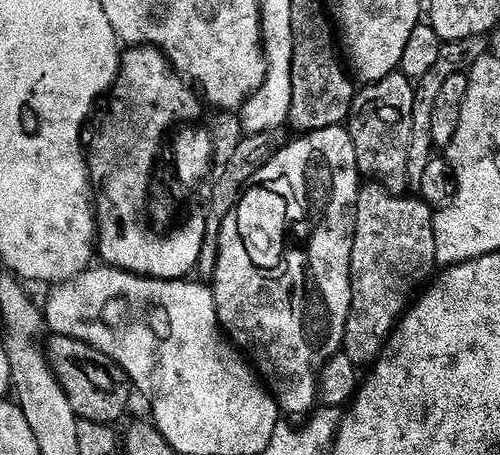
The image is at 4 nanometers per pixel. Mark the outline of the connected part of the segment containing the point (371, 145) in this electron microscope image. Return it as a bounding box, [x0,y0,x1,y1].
[346,71,416,195]

